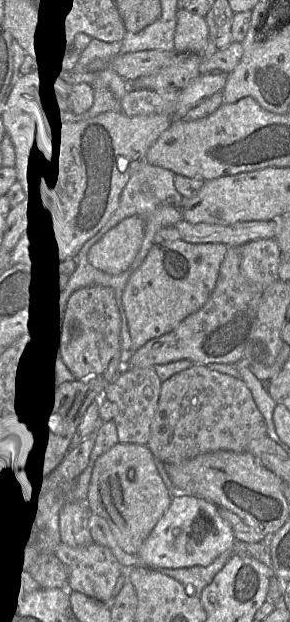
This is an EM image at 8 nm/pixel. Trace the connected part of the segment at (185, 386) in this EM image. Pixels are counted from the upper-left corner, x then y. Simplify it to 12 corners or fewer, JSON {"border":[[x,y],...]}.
{"border":[[194,362],[161,383],[147,446],[179,464],[247,451],[265,419],[246,382]]}

